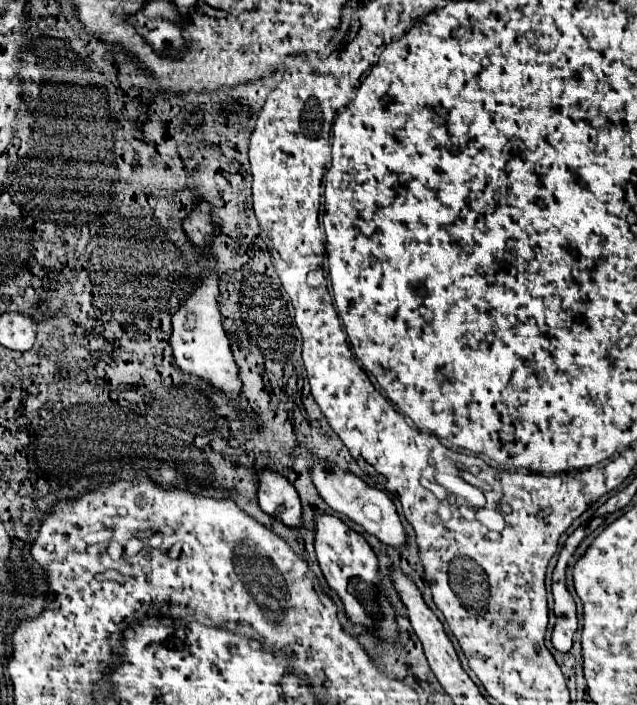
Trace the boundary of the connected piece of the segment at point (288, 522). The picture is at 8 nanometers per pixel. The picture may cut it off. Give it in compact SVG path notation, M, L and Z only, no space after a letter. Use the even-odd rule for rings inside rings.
M262 472L258 490L260 508L288 528L302 528L302 502L298 492L284 476Z

